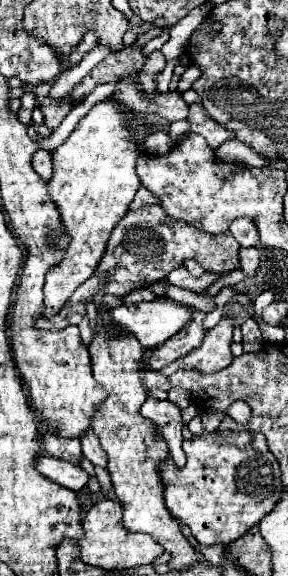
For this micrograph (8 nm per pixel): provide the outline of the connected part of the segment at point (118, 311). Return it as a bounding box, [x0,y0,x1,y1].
[110,298,192,348]

